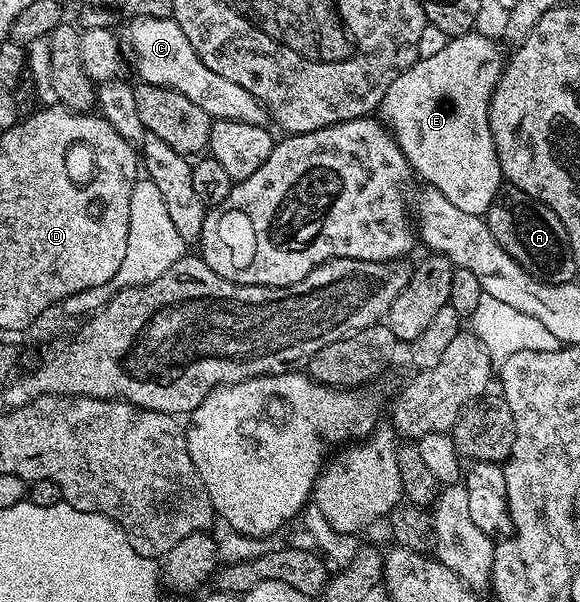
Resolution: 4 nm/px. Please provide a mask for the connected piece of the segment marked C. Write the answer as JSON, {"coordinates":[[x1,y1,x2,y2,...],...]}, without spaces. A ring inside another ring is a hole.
{"coordinates":[[172,16,133,19,129,24,129,45,133,48,133,57,137,60,137,73,146,85,158,85,179,91,179,95,187,95,191,103,203,107,211,119,218,121,242,121,265,125,267,114,265,106,256,101,250,93,243,91,237,83,223,79,223,75,215,75,199,55,187,43,187,35,174,21]]}

